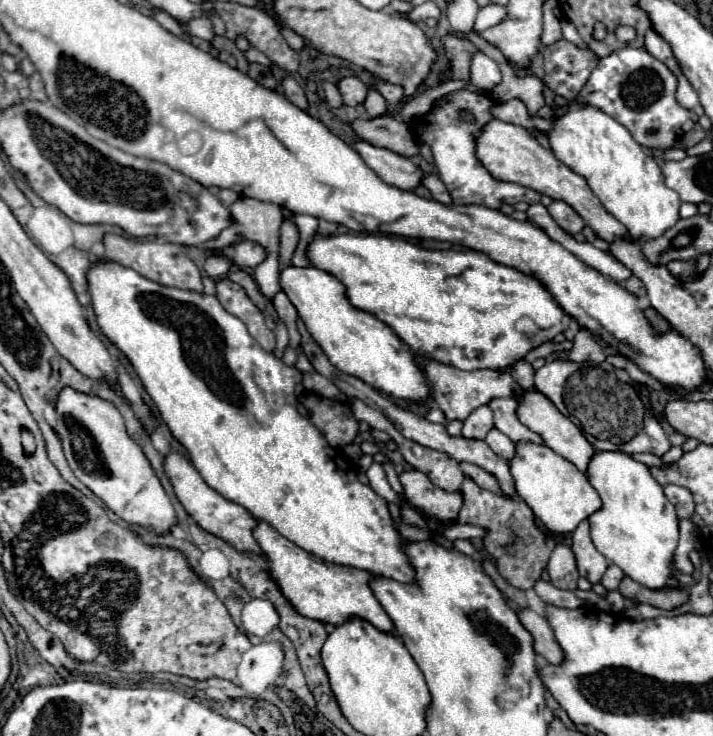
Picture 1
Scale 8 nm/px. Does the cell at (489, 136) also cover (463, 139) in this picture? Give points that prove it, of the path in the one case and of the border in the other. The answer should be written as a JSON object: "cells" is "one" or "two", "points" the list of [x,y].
{"cells":"two","points":[[493,118],[480,129],[480,132],[474,139],[475,154],[478,161],[497,180],[529,187],[541,193],[541,196]]}

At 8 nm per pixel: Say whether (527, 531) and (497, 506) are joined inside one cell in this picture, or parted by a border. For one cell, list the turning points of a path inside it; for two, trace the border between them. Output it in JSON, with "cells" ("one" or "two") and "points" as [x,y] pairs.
{"cells":"one","points":[[511,524]]}

